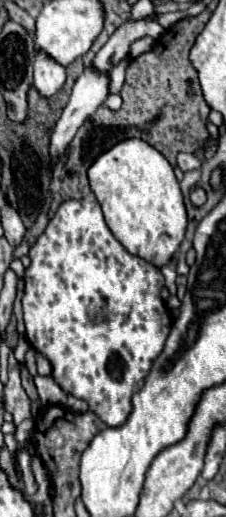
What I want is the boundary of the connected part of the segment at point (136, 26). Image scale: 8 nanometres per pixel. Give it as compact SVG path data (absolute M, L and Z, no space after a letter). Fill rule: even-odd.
M144 18L138 22L126 22L124 26L120 26L110 40L100 48L100 52L96 54L92 68L96 72L110 72L122 58L126 58L128 48L134 40L142 38L142 36L152 36L152 38L160 38L164 32L164 28L152 20L152 18Z

